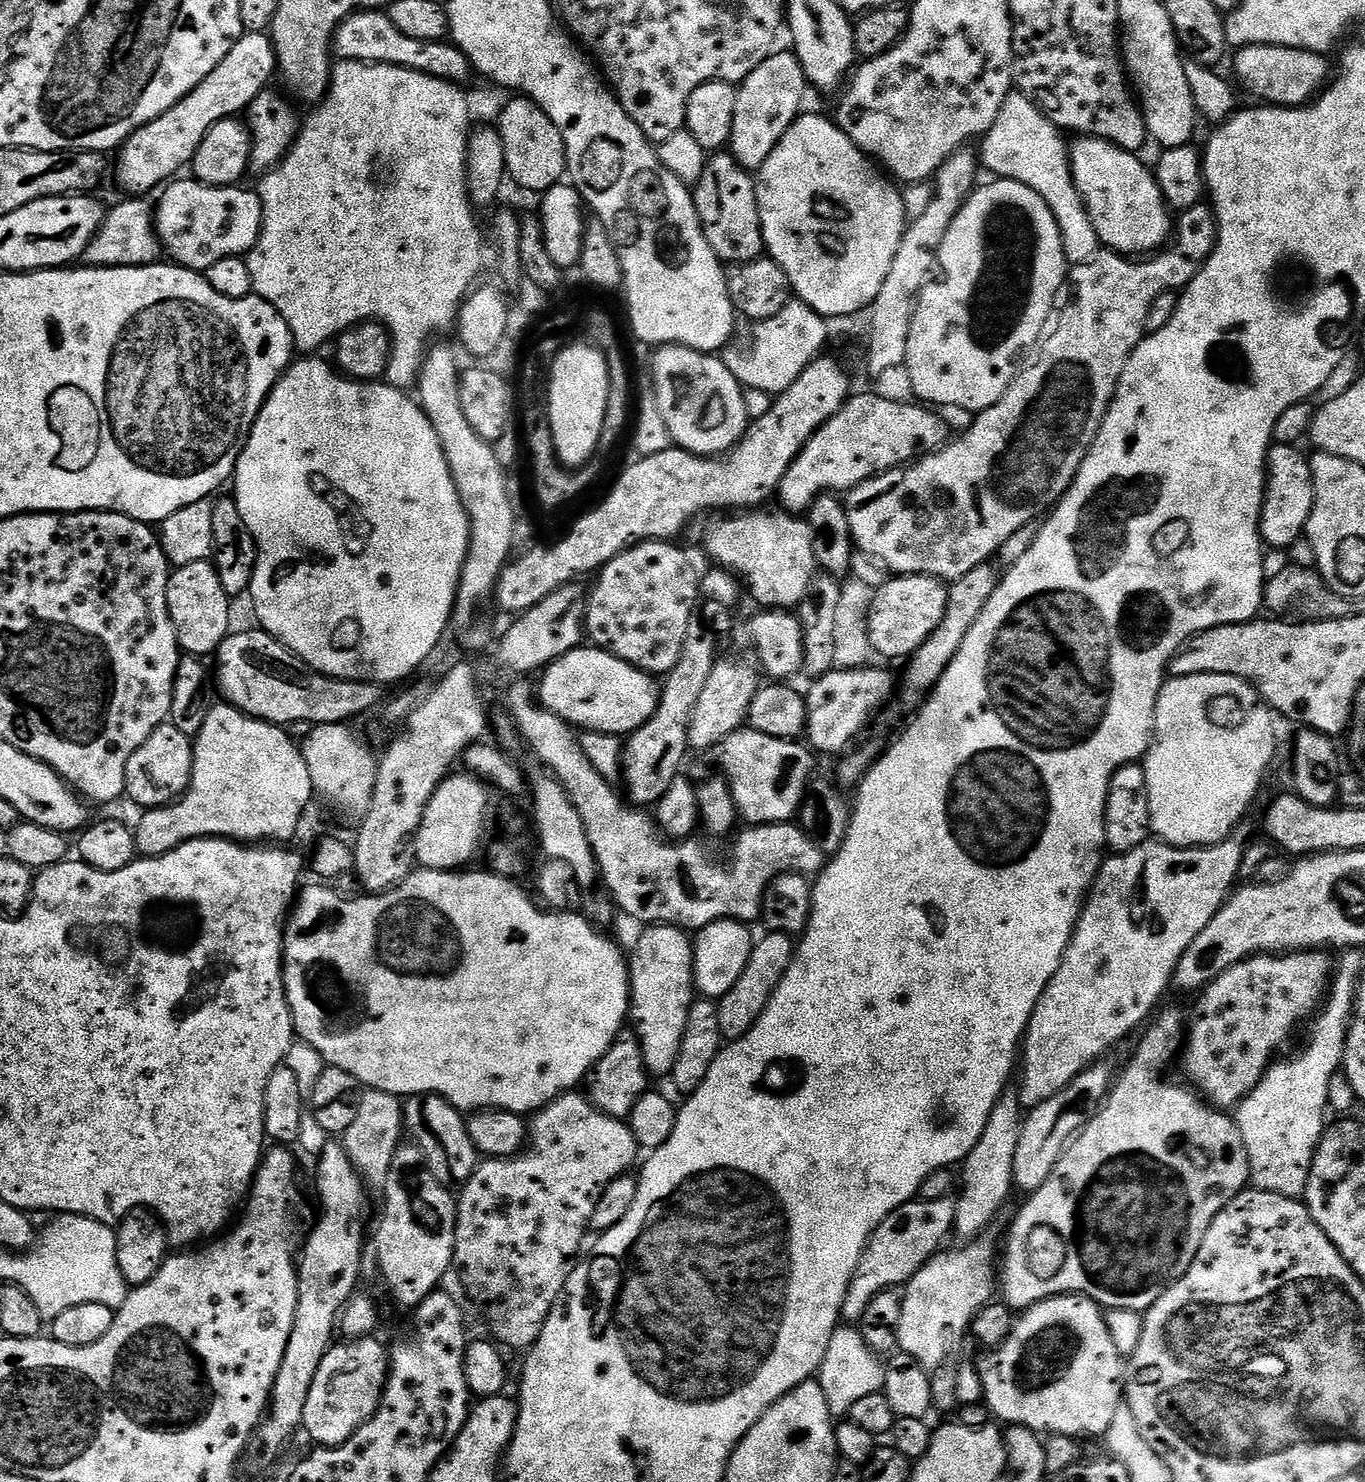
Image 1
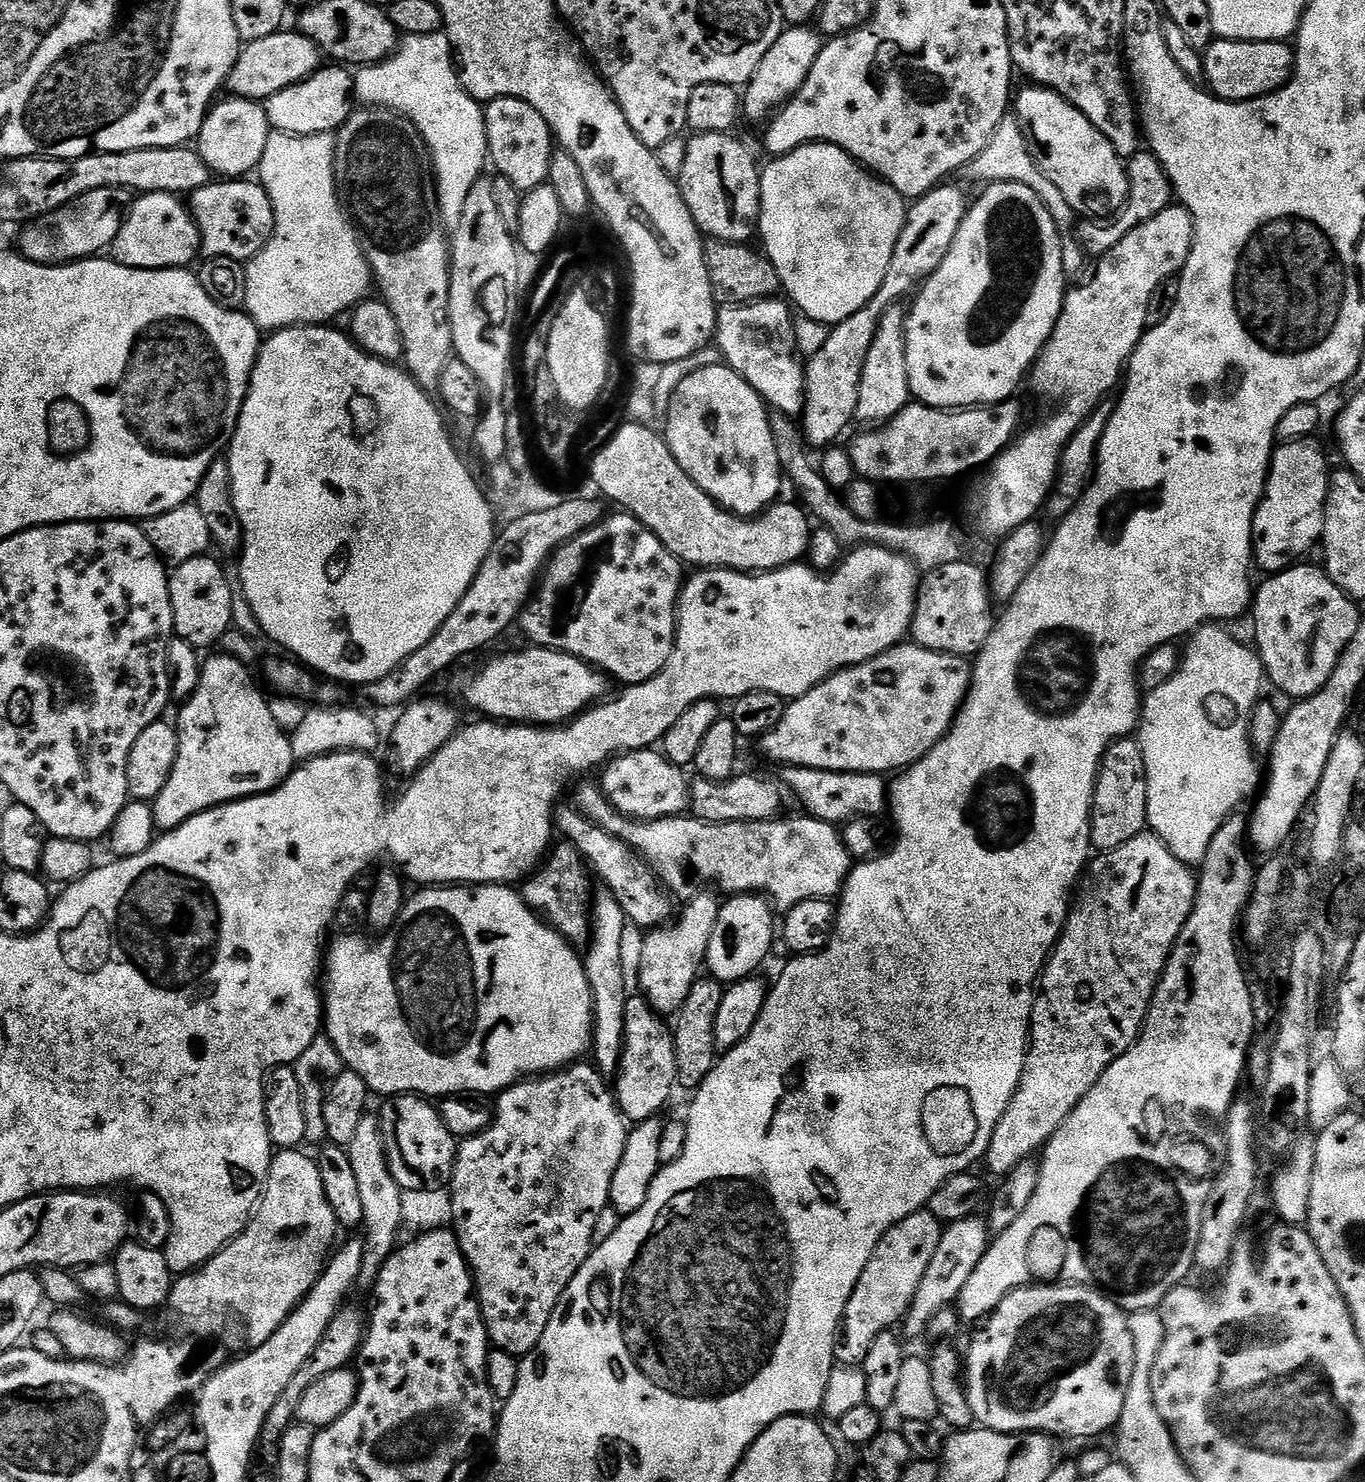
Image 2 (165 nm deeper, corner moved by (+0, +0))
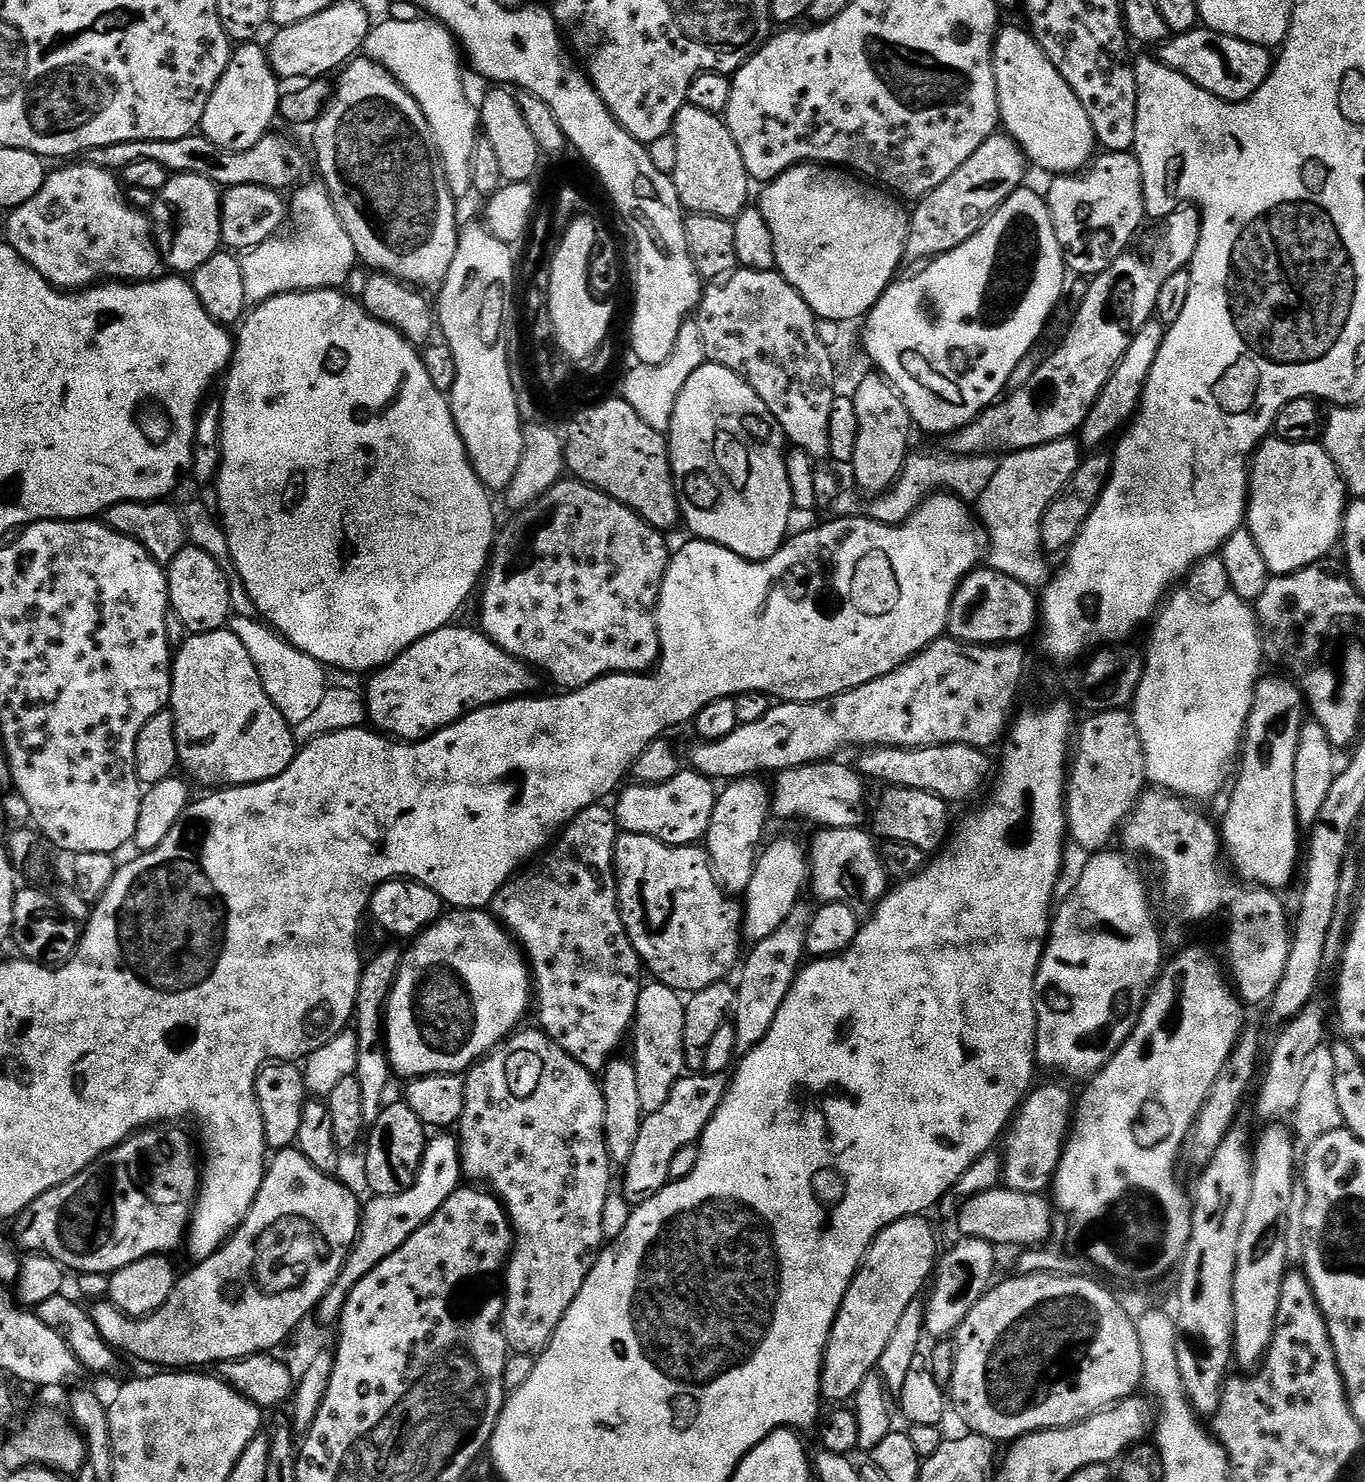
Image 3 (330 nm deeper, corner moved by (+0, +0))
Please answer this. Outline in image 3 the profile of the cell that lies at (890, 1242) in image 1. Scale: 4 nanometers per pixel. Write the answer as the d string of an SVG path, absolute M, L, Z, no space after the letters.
M923 1215L902 1218L886 1226L878 1238L874 1238L846 1290L824 1352L820 1395L825 1401L851 1401L864 1379L877 1371L882 1350L886 1350L902 1314L906 1314L906 1306L910 1306L910 1302L917 1300L925 1291L937 1263L936 1232Z

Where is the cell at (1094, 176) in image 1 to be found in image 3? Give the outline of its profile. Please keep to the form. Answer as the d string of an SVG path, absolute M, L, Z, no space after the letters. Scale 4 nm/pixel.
M1004 26L996 34L994 74L1003 131L1023 150L1029 165L1037 164L1042 171L1056 176L1082 172L1092 163L1098 148L1094 126L1090 126L1078 94L1054 70L1054 62L1046 58L1031 31L1021 28Z

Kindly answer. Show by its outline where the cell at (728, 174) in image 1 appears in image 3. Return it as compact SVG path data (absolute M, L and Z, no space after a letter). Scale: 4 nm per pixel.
M686 106L676 115L674 135L678 142L678 166L674 166L671 178L678 190L680 205L697 216L717 216L735 221L742 215L744 209L749 207L750 177L746 170L746 162L742 162L742 154L738 151L738 142L734 142L727 123L721 117L710 114L706 110Z

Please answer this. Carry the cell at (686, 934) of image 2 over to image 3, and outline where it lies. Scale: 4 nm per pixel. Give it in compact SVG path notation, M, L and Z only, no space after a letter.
M746 776L742 780L725 783L724 790L722 788L716 797L713 817L710 818L706 851L712 859L712 870L721 888L733 898L743 897L747 892L750 878L754 878L757 855L765 843L764 827L770 821L770 788L762 781L754 776Z

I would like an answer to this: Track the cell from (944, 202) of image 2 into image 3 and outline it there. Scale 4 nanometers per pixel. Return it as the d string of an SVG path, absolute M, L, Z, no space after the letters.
M997 134L982 142L982 146L978 146L978 150L974 150L974 154L970 154L970 158L966 158L966 162L962 162L962 166L958 166L946 182L942 182L942 186L911 209L905 257L909 261L927 262L965 244L970 237L978 234L980 227L1000 209L1006 198L1022 187L1024 171L1029 171L1029 168L1023 150L1011 136Z

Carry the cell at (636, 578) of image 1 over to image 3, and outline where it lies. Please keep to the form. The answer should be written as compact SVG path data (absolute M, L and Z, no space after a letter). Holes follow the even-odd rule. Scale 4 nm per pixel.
M564 478L557 479L556 485L554 485L551 490L547 492L543 498L536 501L534 507L531 510L525 511L523 514L516 514L512 521L509 522L508 525L501 527L499 529L498 535L496 537L496 542L494 545L494 551L490 557L490 567L486 572L486 579L482 584L482 591L479 593L480 600L484 603L484 613L480 616L480 624L479 627L482 629L484 635L489 636L491 640L502 650L506 650L506 654L510 654L514 658L518 658L523 662L523 664L528 665L529 668L535 670L537 673L543 674L545 672L546 675L549 676L550 679L553 680L554 683L557 684L557 689L560 690L575 690L577 688L585 688L587 684L592 684L596 680L601 680L603 676L615 676L617 674L644 674L649 670L655 669L657 667L658 661L660 659L660 622L656 618L656 607L658 606L658 602L660 601L660 591L662 590L662 582L666 578L666 574L668 573L668 561L670 559L670 551L668 552L668 544L664 541L665 533L661 531L661 529L655 528L654 526L650 526L646 523L639 514L637 514L634 510L630 510L626 507L622 502L618 502L614 498L610 498L606 493L600 492L597 488L590 487L589 484L584 483L582 480L577 480L575 478L567 478L568 480L564 480ZM524 527L532 528L532 541L528 544L528 549L524 552L524 561L520 564L520 569L517 572L512 572L512 544L520 544L524 540Z

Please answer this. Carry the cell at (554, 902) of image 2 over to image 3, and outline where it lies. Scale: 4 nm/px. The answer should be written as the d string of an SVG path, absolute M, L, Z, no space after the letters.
M603 803L592 804L586 810L579 812L569 824L565 824L559 835L555 837L551 847L543 854L537 855L523 871L504 884L490 905L491 915L495 916L512 933L530 965L530 976L534 981L534 1012L540 1015L539 1027L554 1043L562 1046L562 1050L566 1050L566 1054L570 1054L570 1058L574 1058L574 1062L582 1062L582 1066L586 1066L586 1070L597 1074L603 1073L604 1068L619 1053L616 1051L619 1050L624 1035L626 1035L625 1040L629 1035L636 1018L638 994L642 987L640 955L634 950L624 929L624 923L620 917L620 899L616 893L616 837L618 835L616 814L611 807L604 807Z

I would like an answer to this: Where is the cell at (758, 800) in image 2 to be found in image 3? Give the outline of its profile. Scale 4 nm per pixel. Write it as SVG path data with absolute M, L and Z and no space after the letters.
M833 758L831 760L822 760L818 764L807 764L806 766L798 766L797 768L791 768L790 770L782 770L781 772L775 773L774 780L776 780L776 788L771 789L770 792L770 812L773 817L776 816L780 820L809 820L812 824L820 824L821 829L825 828L859 828L869 819L870 816L870 800L868 804L868 788L869 785L866 783L863 776L856 771L855 767L851 763L839 764L839 759Z

